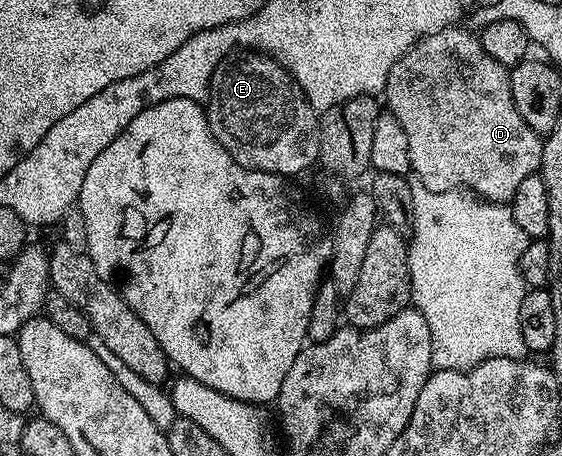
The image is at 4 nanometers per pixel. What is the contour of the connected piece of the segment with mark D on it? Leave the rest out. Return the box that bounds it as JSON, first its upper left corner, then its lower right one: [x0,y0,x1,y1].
[385,26,543,205]

